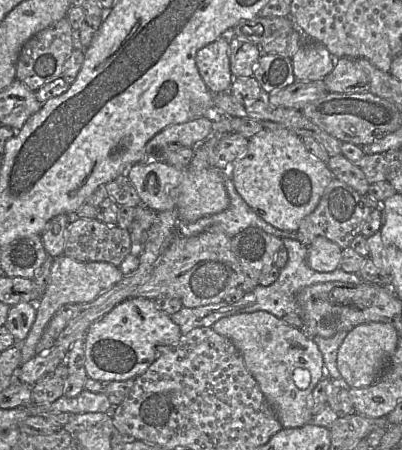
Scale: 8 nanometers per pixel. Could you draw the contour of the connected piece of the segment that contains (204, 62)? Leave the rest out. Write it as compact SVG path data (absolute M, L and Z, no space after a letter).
M220 37L199 49L195 61L201 78L213 94L229 92L234 77L230 69L228 38Z

